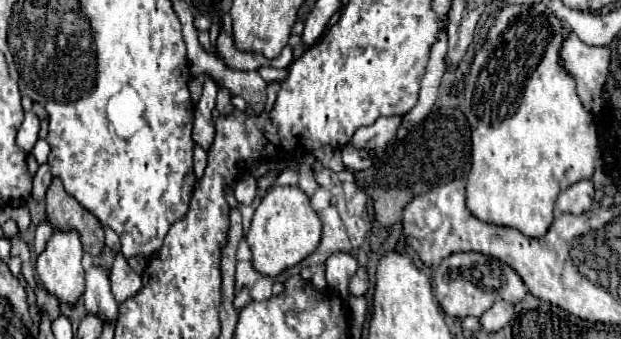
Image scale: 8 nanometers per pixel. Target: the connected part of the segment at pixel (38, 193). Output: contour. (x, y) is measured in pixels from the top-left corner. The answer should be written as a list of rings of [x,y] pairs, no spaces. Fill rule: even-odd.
[[[47,163],[39,165],[39,171],[37,171],[35,177],[33,177],[33,193],[31,193],[31,197],[37,199],[37,201],[43,199],[47,187],[51,185],[51,179],[53,179],[53,175],[51,175],[51,171],[49,171],[49,165],[47,165]]]

